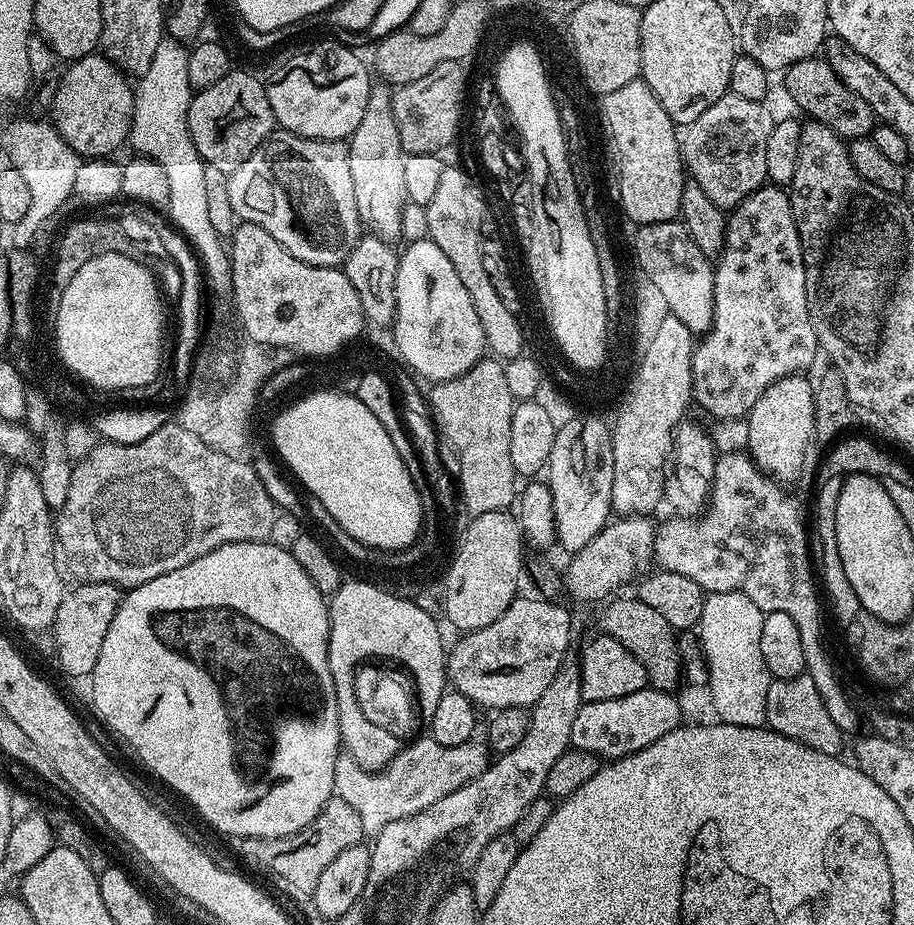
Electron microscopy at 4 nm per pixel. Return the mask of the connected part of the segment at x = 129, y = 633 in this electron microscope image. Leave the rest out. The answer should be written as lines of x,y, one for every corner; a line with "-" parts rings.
268,540
258,542
234,542
226,546
220,546
204,554
202,558
196,558
190,562
190,566
181,566
178,570
170,570
170,574
162,574
145,584
139,584
137,588
129,588
123,593
118,610
114,614
114,622
110,624
110,630
106,630
106,642
102,644
102,654
98,654
98,662
94,666
90,683
92,683
92,704
96,707
98,715
104,719
104,724
112,732
117,732
130,747
136,751
136,756
161,780
164,784
169,784
180,796
185,796
190,803
196,807
196,812
212,828
217,828
220,832
225,832
228,836
235,838
258,838
259,840
269,840
270,838
282,838
295,832
300,832
310,822
314,822
324,803
332,799
336,787
334,786
334,766
338,758
342,755
342,745
340,743
340,719
338,718
338,702
336,701
336,691
334,690
334,678
330,674
330,658
328,657
328,606
329,601
310,582
306,575
306,570
298,566
298,558
292,556
287,547
279,548

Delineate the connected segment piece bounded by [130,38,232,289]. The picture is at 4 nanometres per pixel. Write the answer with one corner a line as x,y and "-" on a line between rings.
165,38
158,46
158,51
154,53
154,62
150,62
150,70
143,73
142,80
144,80
144,108
137,107
132,114
132,130
130,133
130,148
132,144
133,153
141,156
146,156
148,159
158,162
166,170
166,179
170,181
170,198
168,199
166,208
167,211
172,211
172,217
170,217
171,223
175,225
181,236
188,241
192,246
193,252
196,254
196,259
200,262
200,270
203,279
206,281
207,287
211,289
214,286
222,286
222,282
232,282
232,257
229,249
225,246
222,238
214,230
214,226
210,226
210,213
208,213
208,207
206,203
206,176
204,174
205,162
202,157
198,154
198,150
194,146
194,142
190,138
190,130
188,129
188,111
192,105
192,98
194,95
194,89
191,82
188,80
188,52
183,48
181,41
174,40
171,38

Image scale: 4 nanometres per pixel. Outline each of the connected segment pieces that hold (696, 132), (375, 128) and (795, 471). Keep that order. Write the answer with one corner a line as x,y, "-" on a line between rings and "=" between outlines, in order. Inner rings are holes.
729,94
718,98
718,102
694,118
694,122
683,125
680,150
687,175
706,190
706,198
719,208
734,209
747,196
765,187
768,180
766,142
770,142
774,123
768,106
=
373,83
366,114
347,141
350,154
350,178
354,182
354,202
358,202
360,223
379,240
396,242
402,230
402,210
408,204
405,185
406,155
398,138
398,126
392,117
393,89
387,83
=
804,374
787,376
774,382
764,391
762,398
754,402
746,417
749,426
747,455
753,462
781,485
789,486
804,472
808,460
808,447
814,444
814,384

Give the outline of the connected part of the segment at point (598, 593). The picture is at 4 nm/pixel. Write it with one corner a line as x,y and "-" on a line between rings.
647,515
613,519
586,546
571,553
572,561
569,562
564,576
562,572
562,584
563,587
564,584
568,587
569,594
576,600
604,602
617,593
614,591
623,584
631,585
637,578
643,577
653,565
656,541
657,525
648,520
651,519

